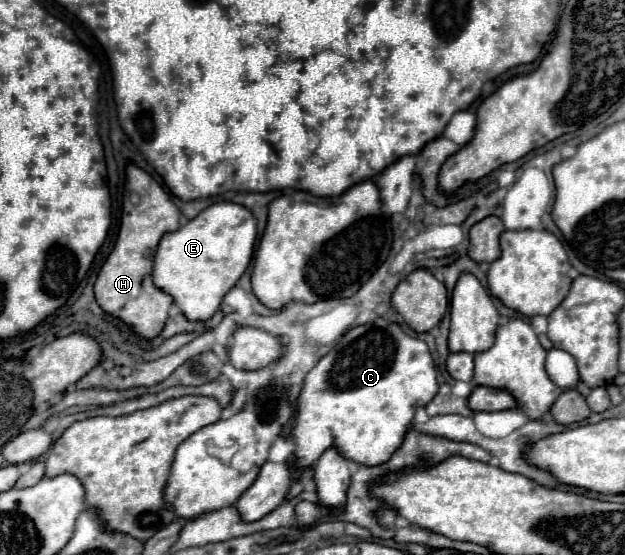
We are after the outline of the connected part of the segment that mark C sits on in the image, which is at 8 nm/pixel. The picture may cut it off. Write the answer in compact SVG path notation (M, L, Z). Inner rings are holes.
M396 323L384 329L374 325L350 329L306 375L292 429L298 465L302 469L312 465L326 447L338 447L342 455L362 465L386 463L402 445L414 409L430 403L436 393L436 369L424 341L406 335Z

